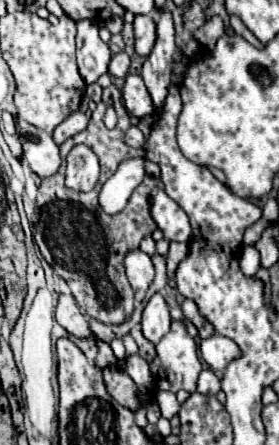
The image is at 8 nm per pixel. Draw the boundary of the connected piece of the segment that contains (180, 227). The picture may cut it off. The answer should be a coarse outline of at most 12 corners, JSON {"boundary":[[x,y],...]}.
{"boundary":[[162,191],[150,215],[168,241],[190,241],[186,213]]}

